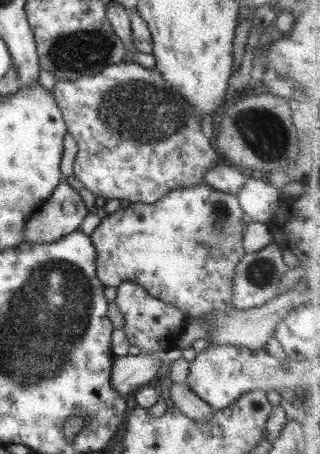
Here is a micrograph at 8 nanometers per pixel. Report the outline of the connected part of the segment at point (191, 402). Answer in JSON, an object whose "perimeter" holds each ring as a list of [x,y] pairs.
{"perimeter":[[[173,383],[168,397],[173,402],[172,405],[189,419],[208,421],[215,412],[208,403],[199,399],[186,383]]]}

